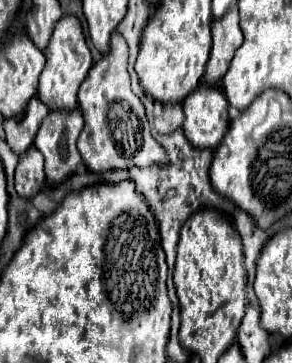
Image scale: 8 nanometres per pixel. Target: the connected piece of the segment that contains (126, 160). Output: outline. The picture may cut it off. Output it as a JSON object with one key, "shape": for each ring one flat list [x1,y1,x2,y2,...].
{"shape":[[115,33,111,37,111,51,91,67,87,79,79,89,79,109,85,117,85,129,79,137,77,147,83,157,83,163,93,173,103,173,111,169,129,169,135,165,167,167,169,163,165,149,151,135,143,103,131,91,127,61,129,61,129,47,125,39,119,33]]}

